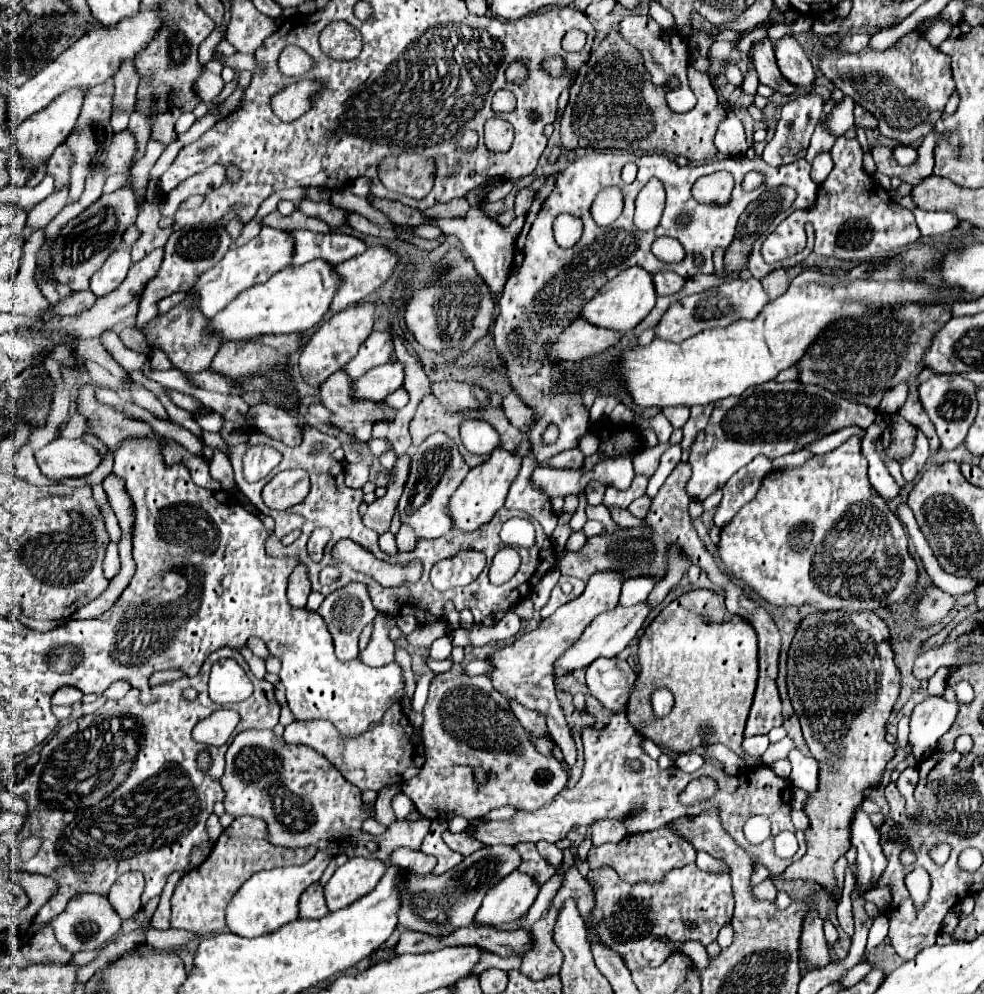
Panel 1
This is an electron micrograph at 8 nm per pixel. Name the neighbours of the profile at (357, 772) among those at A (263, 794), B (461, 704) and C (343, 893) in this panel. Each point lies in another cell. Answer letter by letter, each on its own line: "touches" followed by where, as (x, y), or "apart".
A: touches (325, 759)
B: touches (411, 777)
C: apart

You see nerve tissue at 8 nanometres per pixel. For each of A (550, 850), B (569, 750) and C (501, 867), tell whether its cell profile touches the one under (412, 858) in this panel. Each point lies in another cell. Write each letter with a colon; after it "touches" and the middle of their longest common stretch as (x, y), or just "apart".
A: apart
B: apart
C: touches (418, 873)

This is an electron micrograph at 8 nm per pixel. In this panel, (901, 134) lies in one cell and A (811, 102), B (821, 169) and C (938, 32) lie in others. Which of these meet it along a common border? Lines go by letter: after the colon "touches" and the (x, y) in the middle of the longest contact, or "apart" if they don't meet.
A: apart
B: apart
C: touches (929, 42)

